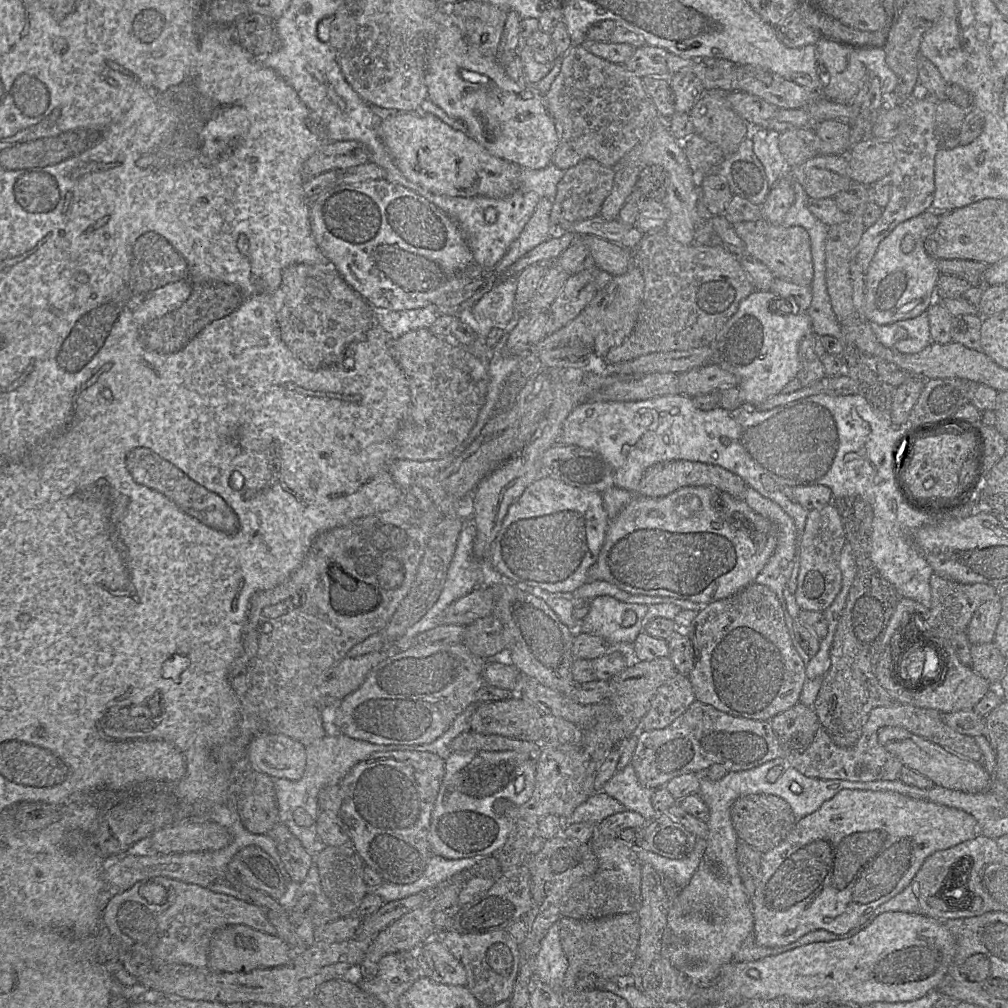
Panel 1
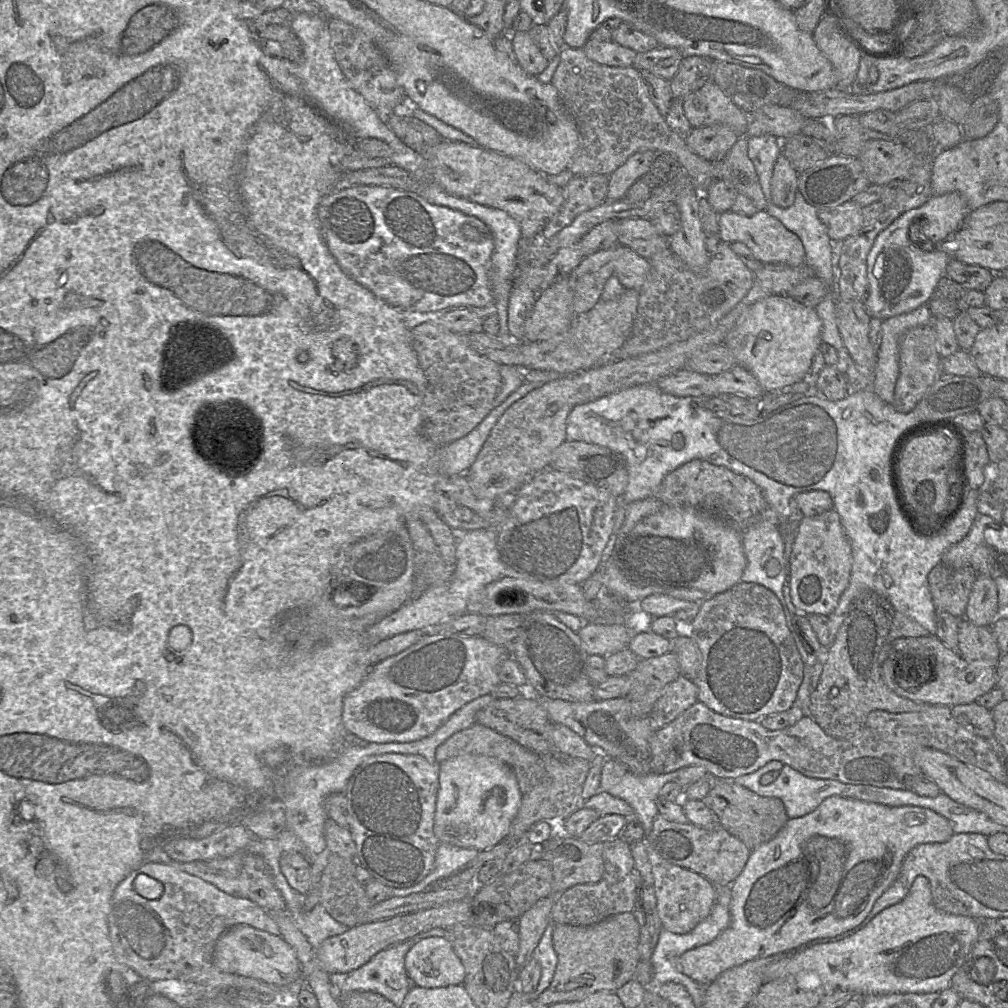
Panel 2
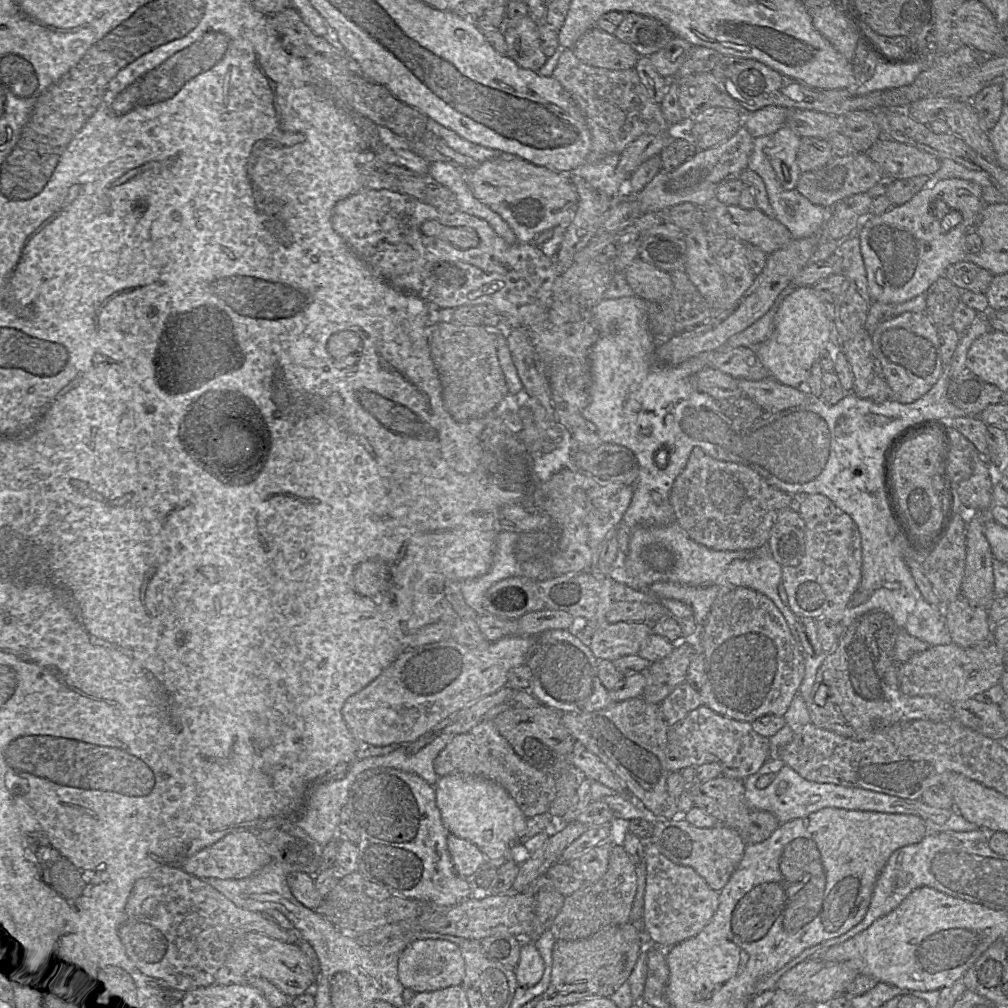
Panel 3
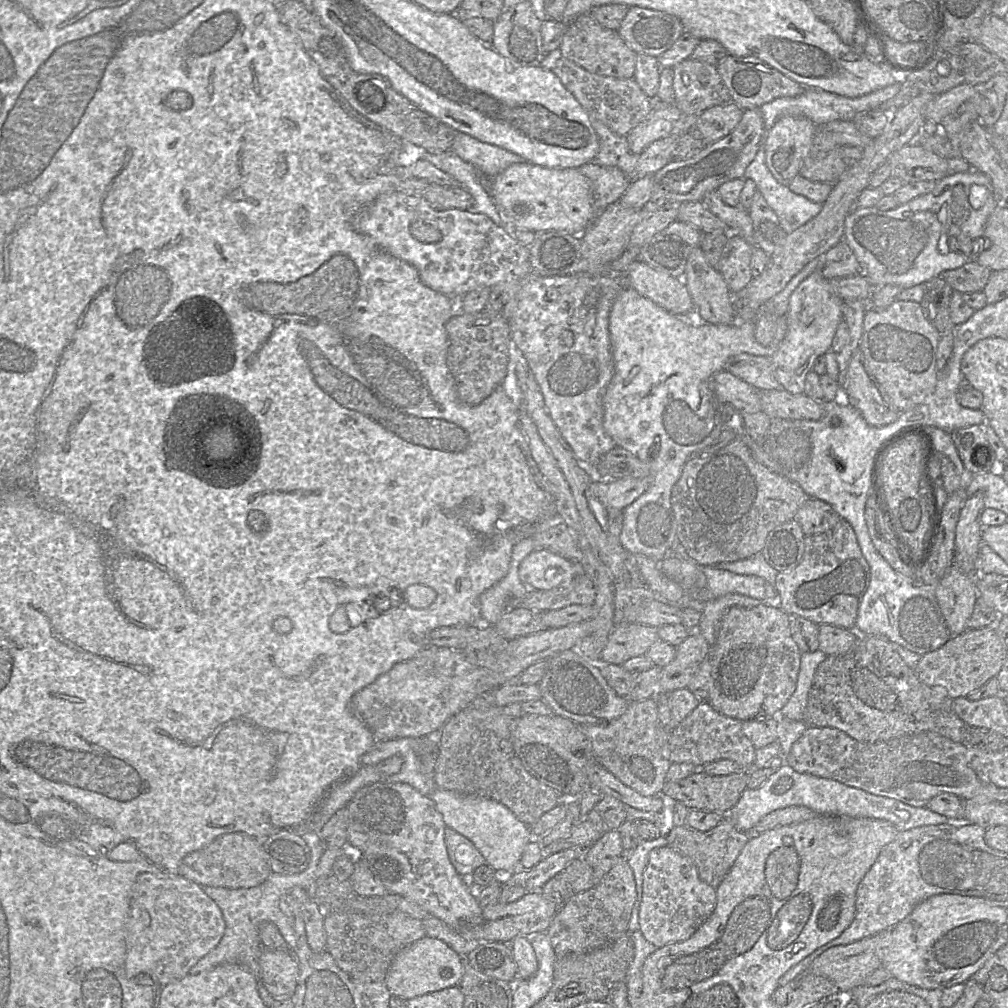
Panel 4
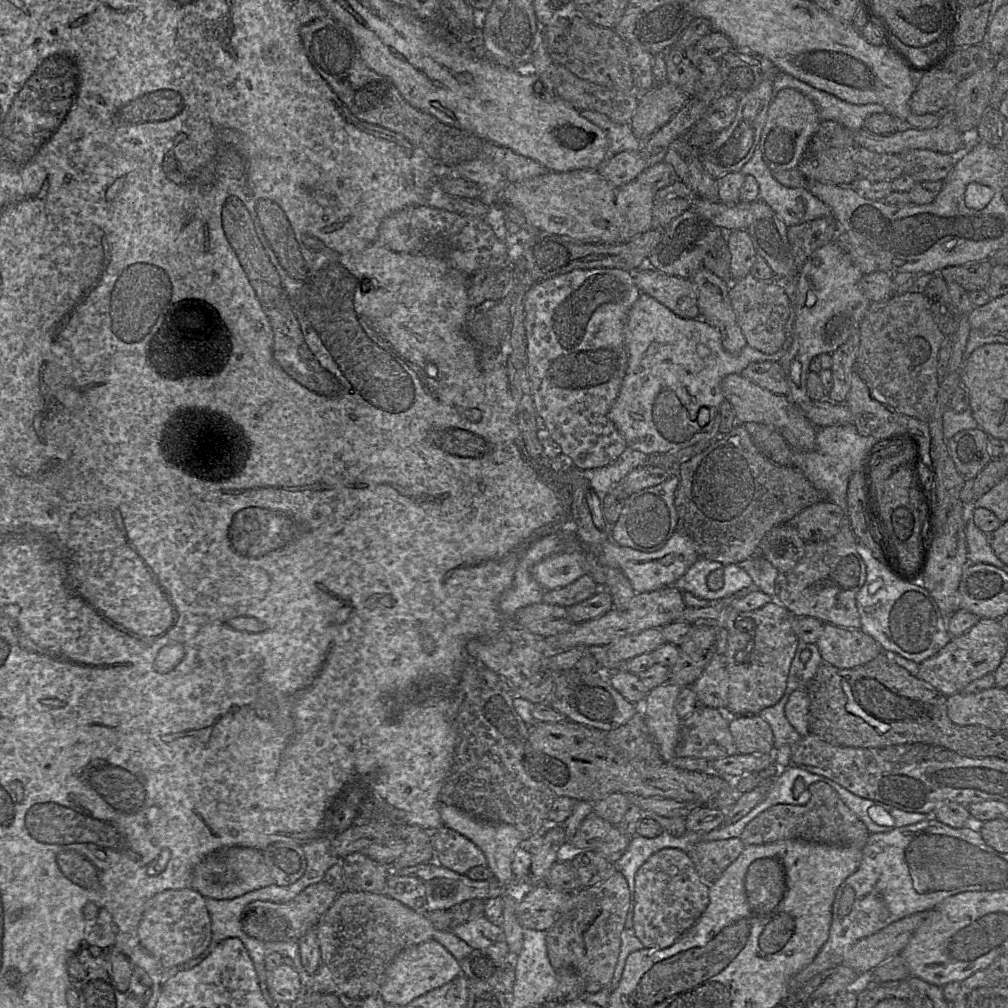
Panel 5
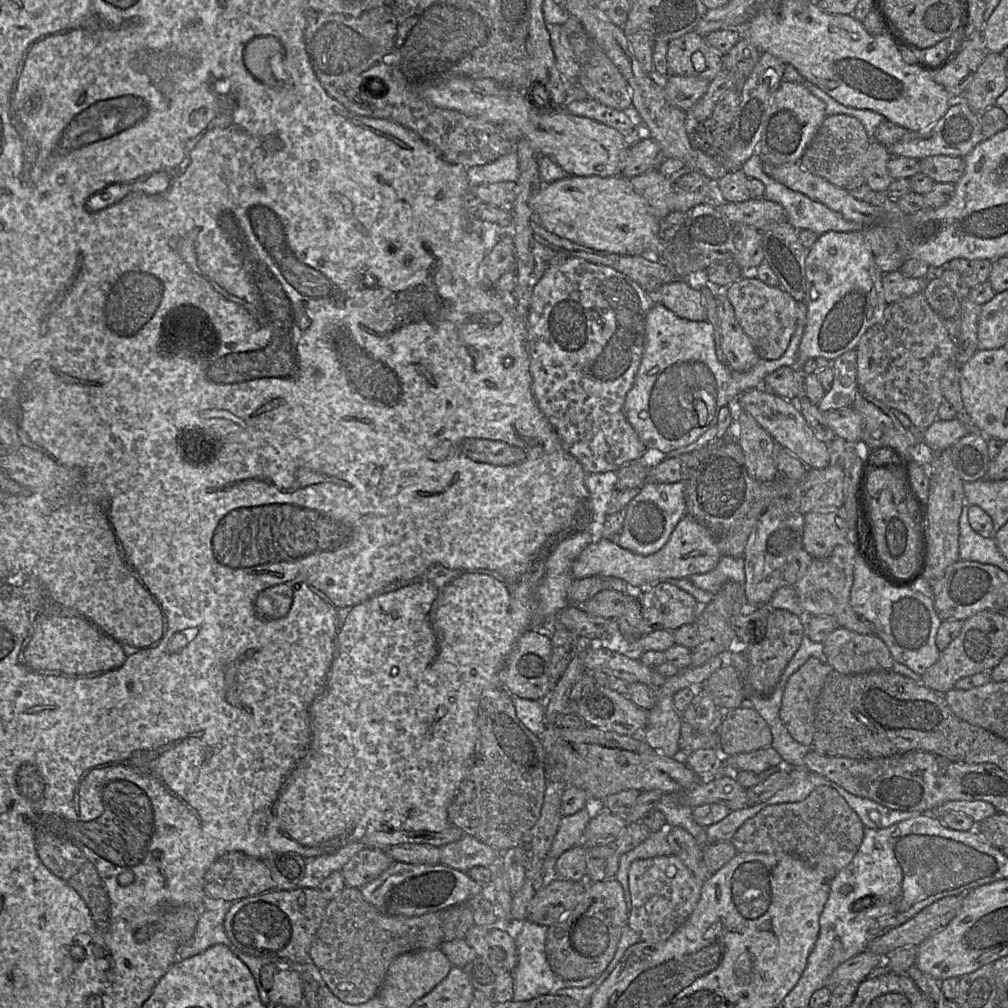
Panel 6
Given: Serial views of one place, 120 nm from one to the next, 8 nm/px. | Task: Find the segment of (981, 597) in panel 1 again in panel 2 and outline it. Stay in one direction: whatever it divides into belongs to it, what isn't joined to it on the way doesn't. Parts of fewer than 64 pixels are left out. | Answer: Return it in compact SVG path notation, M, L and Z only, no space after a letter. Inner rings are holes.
M943 563L935 566L928 575L928 584L936 610L961 619L978 574L972 567L954 569Z

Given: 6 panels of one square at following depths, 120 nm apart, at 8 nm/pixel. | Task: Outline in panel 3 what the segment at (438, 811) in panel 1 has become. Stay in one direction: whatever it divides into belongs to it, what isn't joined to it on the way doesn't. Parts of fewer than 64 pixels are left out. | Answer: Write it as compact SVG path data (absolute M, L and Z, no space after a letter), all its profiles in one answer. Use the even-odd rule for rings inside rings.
M446 775L439 777L434 787L436 806L448 832L475 844L485 854L488 861L500 867L509 856L510 849L518 843L528 819L516 801L501 785L483 777Z

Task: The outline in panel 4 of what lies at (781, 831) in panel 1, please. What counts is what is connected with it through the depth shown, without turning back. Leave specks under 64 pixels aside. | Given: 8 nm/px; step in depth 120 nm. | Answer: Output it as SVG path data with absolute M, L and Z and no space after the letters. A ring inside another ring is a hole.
M744 771L728 775L694 772L677 781L666 781L661 795L683 803L689 809L727 814L747 788L748 774Z

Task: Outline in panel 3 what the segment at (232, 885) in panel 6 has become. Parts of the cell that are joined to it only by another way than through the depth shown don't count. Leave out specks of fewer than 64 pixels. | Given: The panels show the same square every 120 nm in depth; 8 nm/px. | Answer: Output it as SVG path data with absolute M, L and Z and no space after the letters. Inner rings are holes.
M237 829L193 855L181 858L174 866L197 878L242 879L253 875L270 861L254 831Z

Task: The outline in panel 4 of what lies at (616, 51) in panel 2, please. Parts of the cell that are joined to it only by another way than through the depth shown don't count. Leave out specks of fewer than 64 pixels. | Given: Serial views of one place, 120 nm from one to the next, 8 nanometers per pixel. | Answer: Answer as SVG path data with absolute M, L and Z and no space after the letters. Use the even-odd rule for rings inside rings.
M589 13L582 14L567 24L559 47L561 55L588 72L628 79L634 77L636 55L616 30L601 26Z

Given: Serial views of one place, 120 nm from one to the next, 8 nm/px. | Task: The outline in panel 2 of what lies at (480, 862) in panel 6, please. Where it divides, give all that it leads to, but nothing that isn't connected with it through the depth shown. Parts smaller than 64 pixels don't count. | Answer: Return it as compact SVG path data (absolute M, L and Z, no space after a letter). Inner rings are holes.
M439 843L432 871L419 883L409 888L390 888L390 897L408 896L423 892L430 884L446 878L478 856L480 851Z

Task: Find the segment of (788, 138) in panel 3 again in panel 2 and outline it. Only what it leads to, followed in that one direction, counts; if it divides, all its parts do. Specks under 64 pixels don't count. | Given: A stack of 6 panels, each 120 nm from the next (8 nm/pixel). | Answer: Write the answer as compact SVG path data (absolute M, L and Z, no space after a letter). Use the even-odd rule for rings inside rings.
M780 153L773 169L771 179L772 202L781 208L790 207L798 191L798 172L791 166L787 158Z

